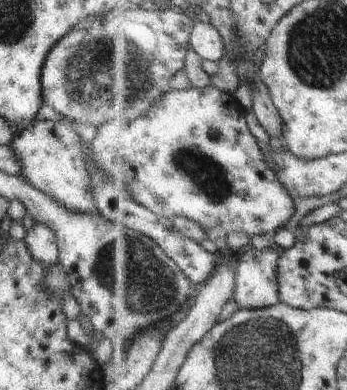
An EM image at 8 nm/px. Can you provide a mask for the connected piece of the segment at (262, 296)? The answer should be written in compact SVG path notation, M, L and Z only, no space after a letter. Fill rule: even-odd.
M250 246L237 258L237 286L233 300L239 309L264 309L280 302L278 260L281 249L259 251Z

